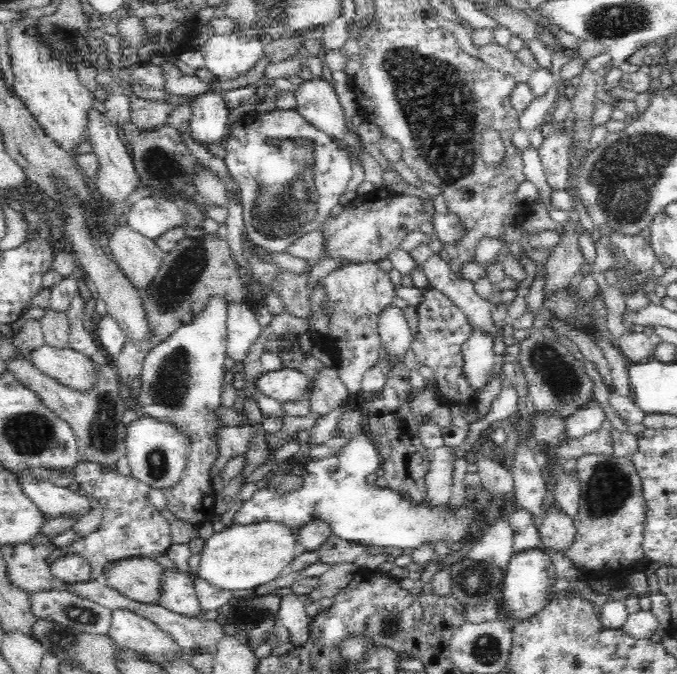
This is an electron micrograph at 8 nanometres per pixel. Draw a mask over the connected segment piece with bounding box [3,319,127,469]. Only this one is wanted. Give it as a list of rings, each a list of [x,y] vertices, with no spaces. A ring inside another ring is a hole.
[[[30,319],[23,324],[18,334],[12,335],[12,345],[16,347],[18,356],[3,360],[5,369],[16,382],[25,386],[59,420],[63,420],[75,434],[78,463],[94,462],[101,468],[111,469],[122,456],[125,456],[125,428],[122,415],[126,408],[124,397],[120,393],[119,376],[111,364],[100,364],[95,368],[95,379],[86,390],[76,390],[58,382],[55,378],[40,372],[32,365],[29,355],[38,346],[44,346],[44,338],[40,319]]]

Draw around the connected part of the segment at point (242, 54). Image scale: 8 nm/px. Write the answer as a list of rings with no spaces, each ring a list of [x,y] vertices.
[[[241,32],[230,35],[212,35],[201,42],[204,68],[216,79],[234,80],[248,72],[263,58],[263,46],[259,37]]]

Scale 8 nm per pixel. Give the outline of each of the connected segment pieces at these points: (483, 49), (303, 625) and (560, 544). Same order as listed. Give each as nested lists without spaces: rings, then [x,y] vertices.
[[[493,40],[478,47],[478,58],[494,72],[510,75],[516,83],[528,83],[531,70],[525,66],[508,46],[496,44]]]
[[[294,592],[284,595],[280,610],[278,610],[278,619],[280,624],[286,627],[290,632],[290,640],[295,646],[303,645],[308,640],[308,628],[311,617],[307,615],[304,609],[305,595],[299,595]]]
[[[556,504],[544,510],[544,520],[537,528],[544,548],[562,552],[577,533],[573,518]]]

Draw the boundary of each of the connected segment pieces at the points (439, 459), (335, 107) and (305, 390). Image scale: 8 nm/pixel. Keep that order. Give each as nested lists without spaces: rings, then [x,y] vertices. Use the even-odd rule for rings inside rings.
[[[448,446],[434,449],[434,460],[425,476],[428,508],[444,508],[452,496],[452,471],[454,456]]]
[[[316,76],[304,80],[293,93],[295,109],[306,121],[318,127],[318,130],[326,131],[326,134],[350,145],[350,151],[354,153],[356,159],[357,152],[363,148],[362,140],[346,125],[340,98],[334,86],[326,78]]]
[[[282,368],[258,375],[254,383],[264,396],[284,403],[308,396],[312,381],[297,370]]]

